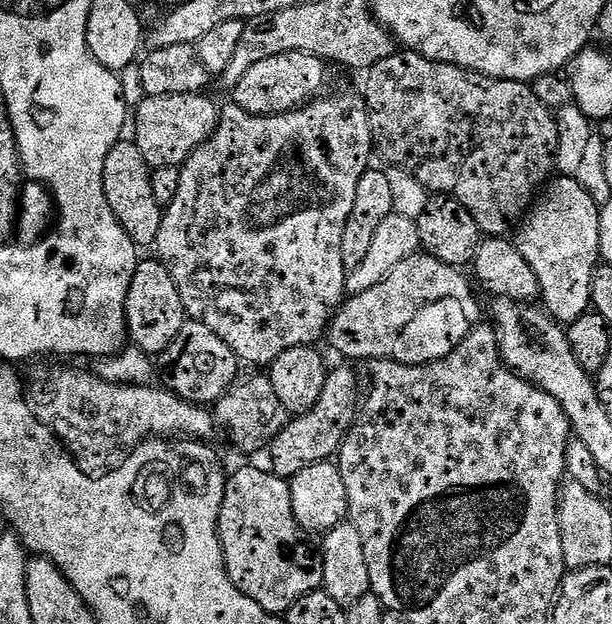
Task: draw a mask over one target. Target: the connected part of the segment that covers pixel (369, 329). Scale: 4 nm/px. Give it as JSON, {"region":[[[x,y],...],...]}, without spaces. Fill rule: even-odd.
{"region":[[[428,252],[412,254],[396,264],[376,286],[343,300],[331,316],[330,328],[326,332],[327,342],[330,341],[336,352],[350,359],[375,361],[390,358],[390,344],[410,323],[411,317],[424,308],[450,299],[464,300],[468,309],[477,307],[472,289],[461,273],[457,266],[442,263]]]}

